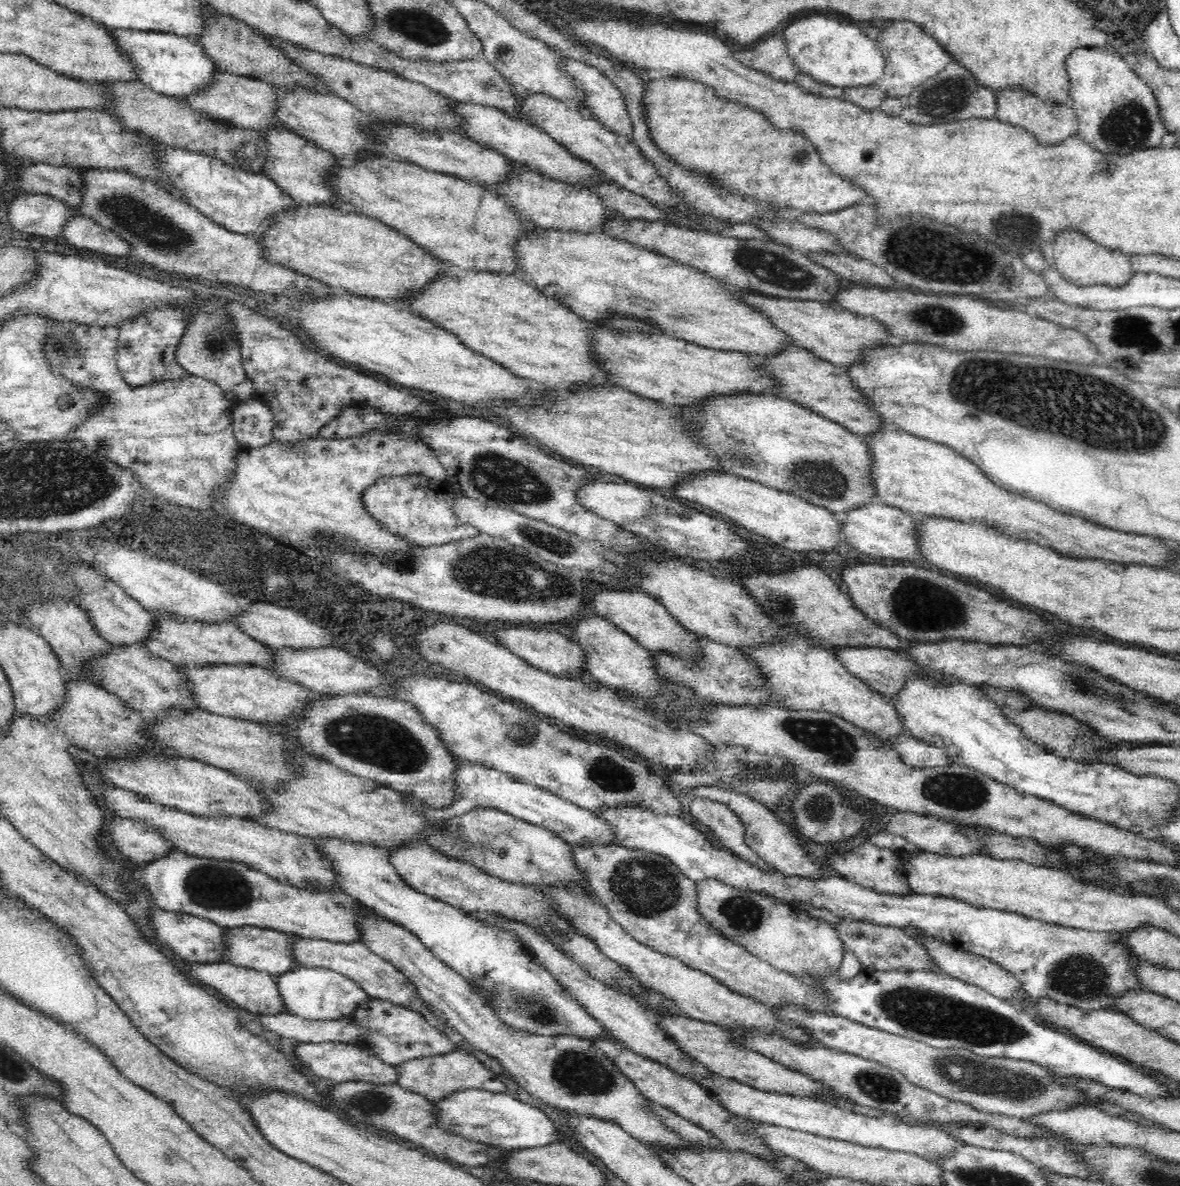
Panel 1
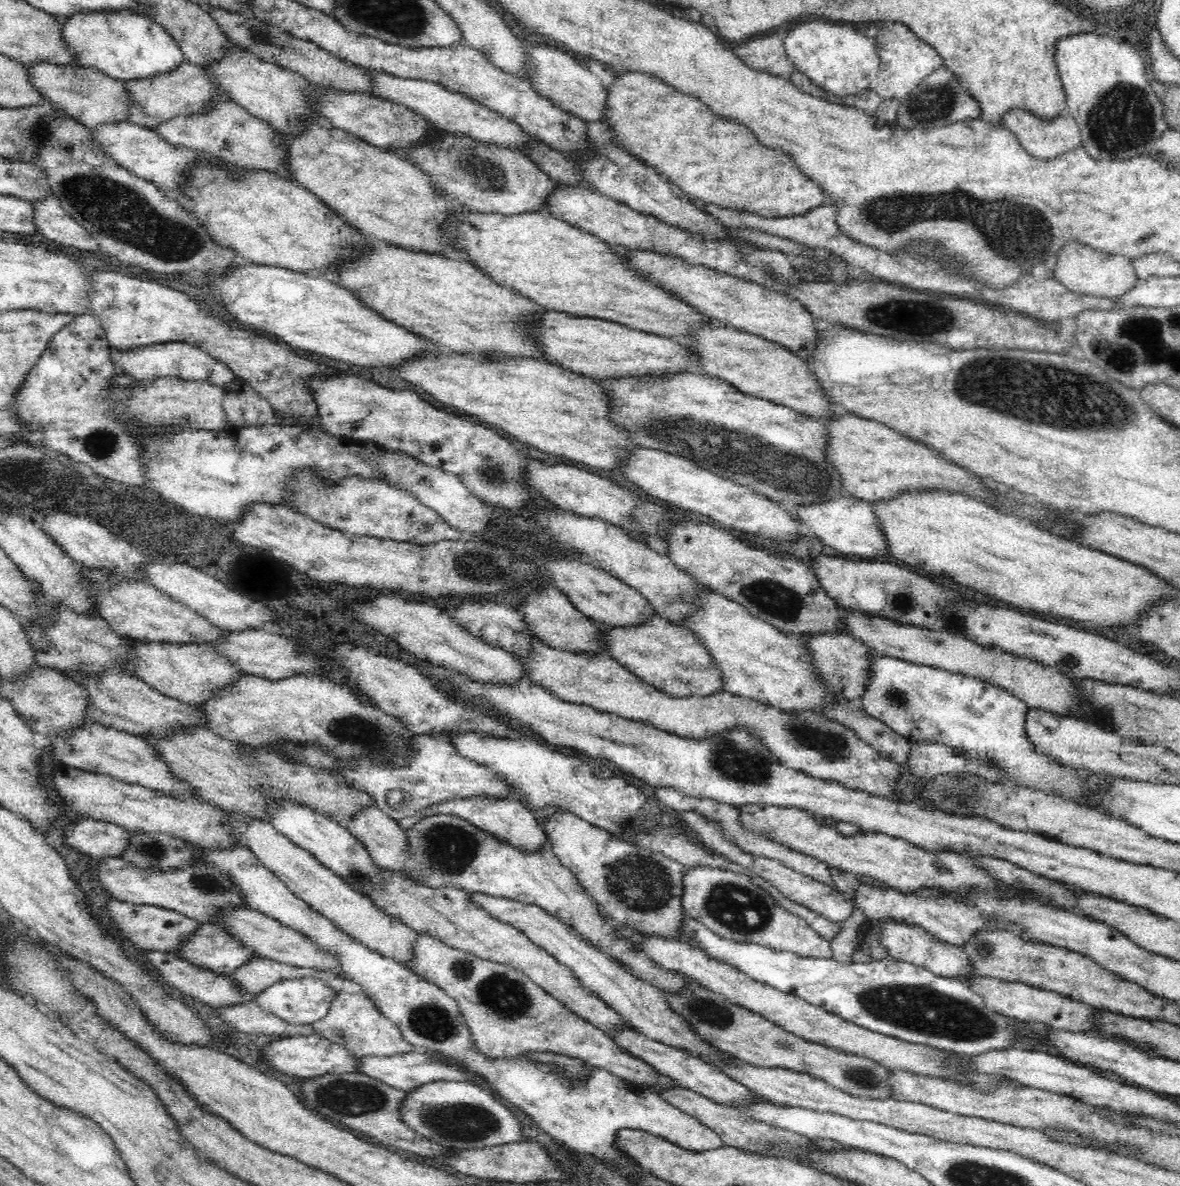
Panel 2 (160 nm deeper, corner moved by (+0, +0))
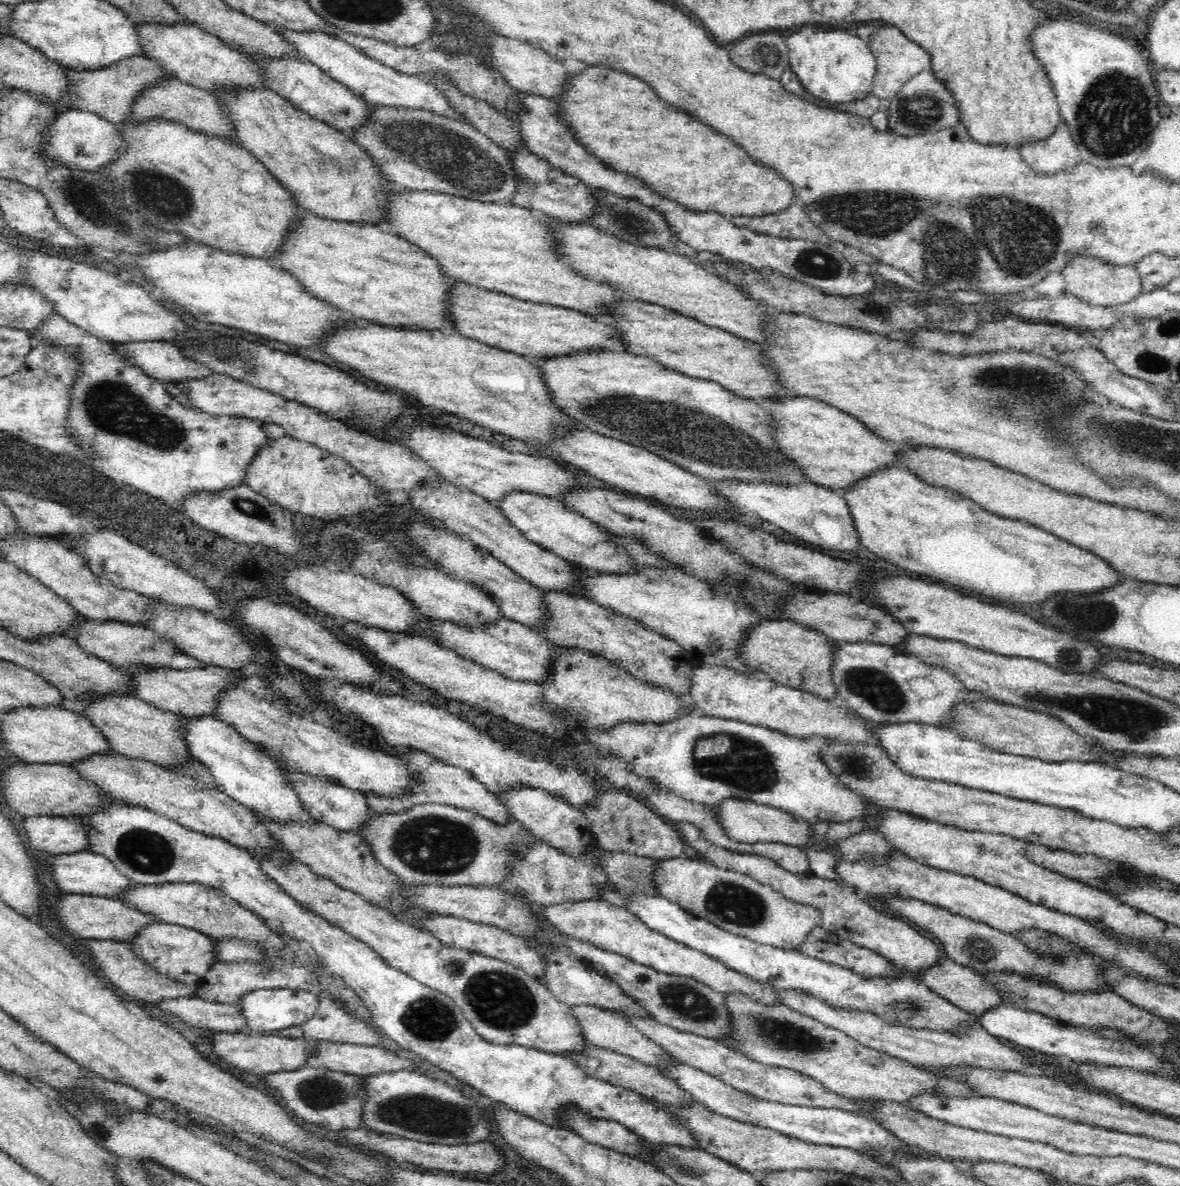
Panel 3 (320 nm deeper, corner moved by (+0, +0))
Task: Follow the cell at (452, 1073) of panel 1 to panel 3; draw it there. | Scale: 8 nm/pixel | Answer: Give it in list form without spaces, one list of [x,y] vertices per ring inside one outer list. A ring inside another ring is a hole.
[[[321,1042],[322,1056],[318,1054],[306,1066],[326,1067],[335,1071],[360,1076],[364,1079],[386,1075],[387,1072],[416,1070],[412,1058],[402,1058],[380,1047]]]

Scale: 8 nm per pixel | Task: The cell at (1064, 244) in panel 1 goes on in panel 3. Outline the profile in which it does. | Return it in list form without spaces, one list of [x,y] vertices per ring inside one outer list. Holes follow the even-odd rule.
[[[1078,253],[1067,259],[1061,270],[1065,281],[1065,292],[1082,297],[1095,305],[1124,304],[1143,291],[1141,276],[1135,265],[1110,264],[1100,257]]]

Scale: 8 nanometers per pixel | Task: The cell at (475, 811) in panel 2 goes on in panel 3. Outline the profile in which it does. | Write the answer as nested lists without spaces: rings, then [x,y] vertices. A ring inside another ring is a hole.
[[[410,749],[408,757],[410,757],[410,763],[416,771],[416,777],[420,777],[420,784],[410,794],[404,794],[400,798],[385,798],[385,796],[378,798],[378,796],[364,792],[368,806],[372,807],[377,814],[402,814],[414,806],[420,806],[420,804],[441,804],[442,806],[454,806],[467,810],[471,814],[490,821],[490,823],[500,825],[500,827],[506,827],[515,822],[516,819],[510,813],[506,801],[502,801],[495,792],[490,792],[486,785],[476,780],[467,770],[444,764],[427,752],[418,749]]]

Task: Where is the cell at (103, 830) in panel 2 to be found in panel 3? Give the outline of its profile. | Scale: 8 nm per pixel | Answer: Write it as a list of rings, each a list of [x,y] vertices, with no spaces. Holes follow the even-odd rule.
[[[28,817],[25,818],[22,830],[26,831],[29,846],[45,851],[50,855],[74,854],[90,851],[90,827],[79,822],[76,817]]]

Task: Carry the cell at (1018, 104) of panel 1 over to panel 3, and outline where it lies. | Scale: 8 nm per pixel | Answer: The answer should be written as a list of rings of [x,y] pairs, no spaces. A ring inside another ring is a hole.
[[[1063,120],[1056,126],[1054,134],[1024,141],[1019,149],[1024,161],[1038,172],[1055,173],[1082,161],[1080,149]]]

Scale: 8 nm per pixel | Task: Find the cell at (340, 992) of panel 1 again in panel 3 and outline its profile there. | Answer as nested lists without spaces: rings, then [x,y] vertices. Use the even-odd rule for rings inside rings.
[[[269,988],[250,992],[242,998],[242,1005],[246,1017],[254,1033],[280,1031],[294,1025],[312,1021],[317,1016],[320,996],[316,991],[302,988]]]

